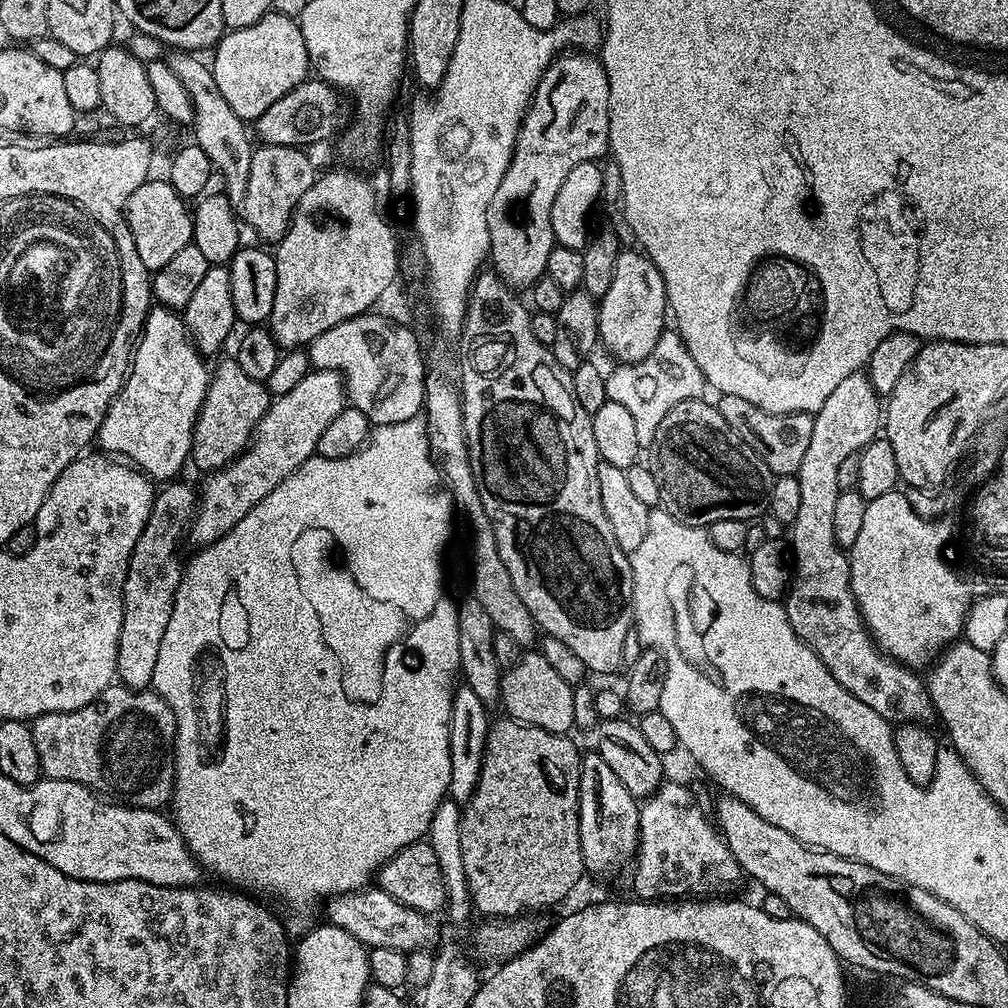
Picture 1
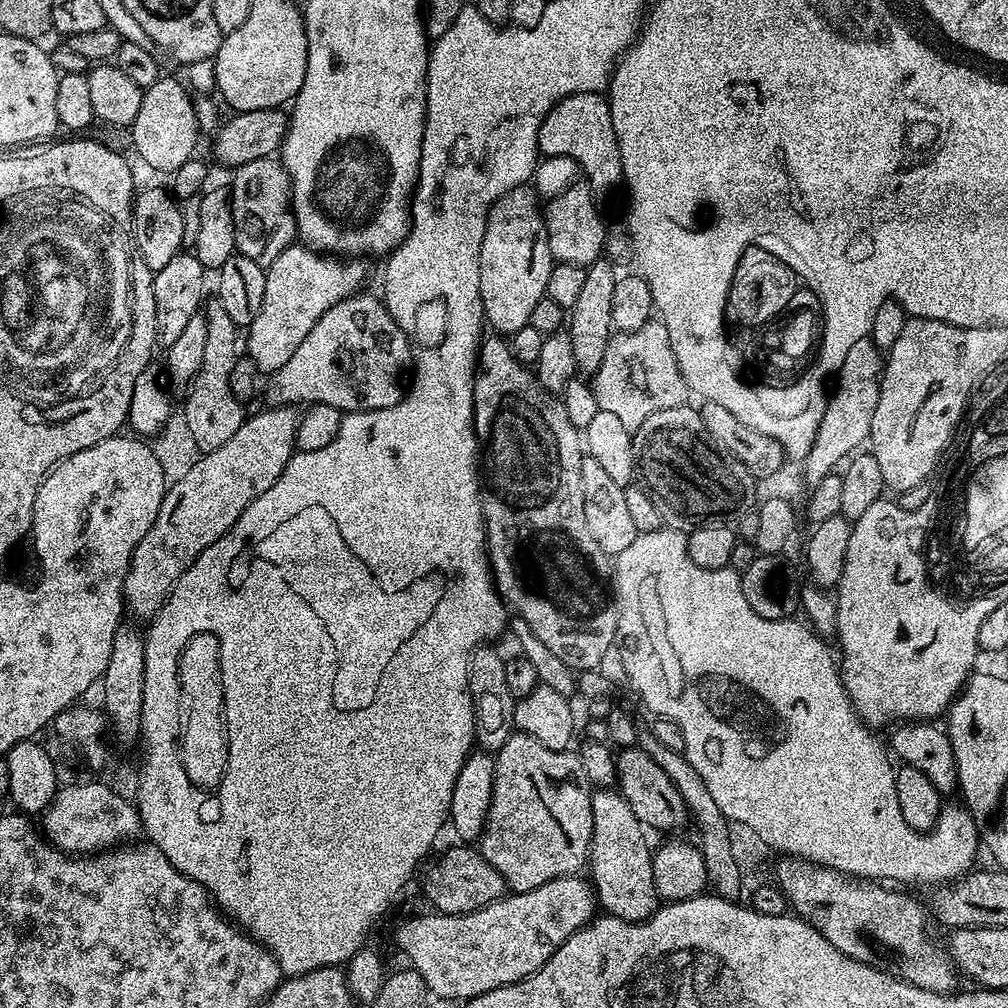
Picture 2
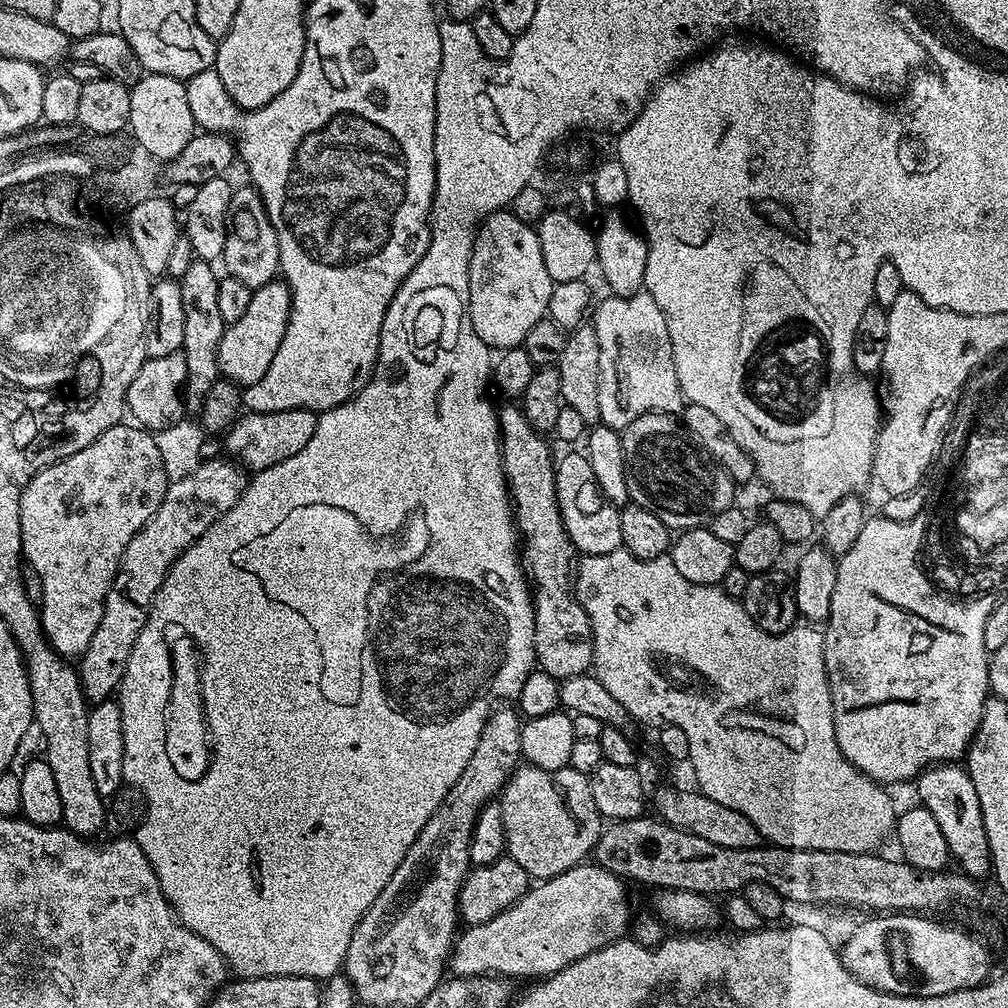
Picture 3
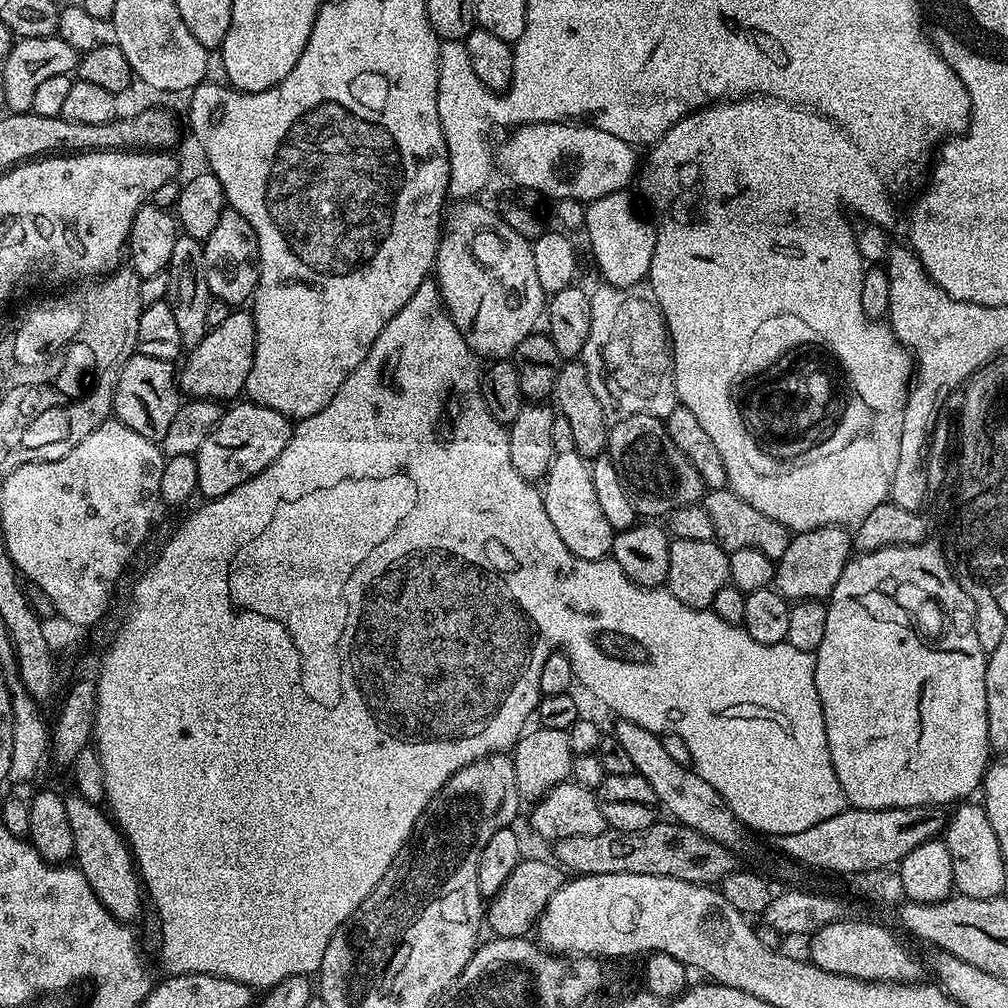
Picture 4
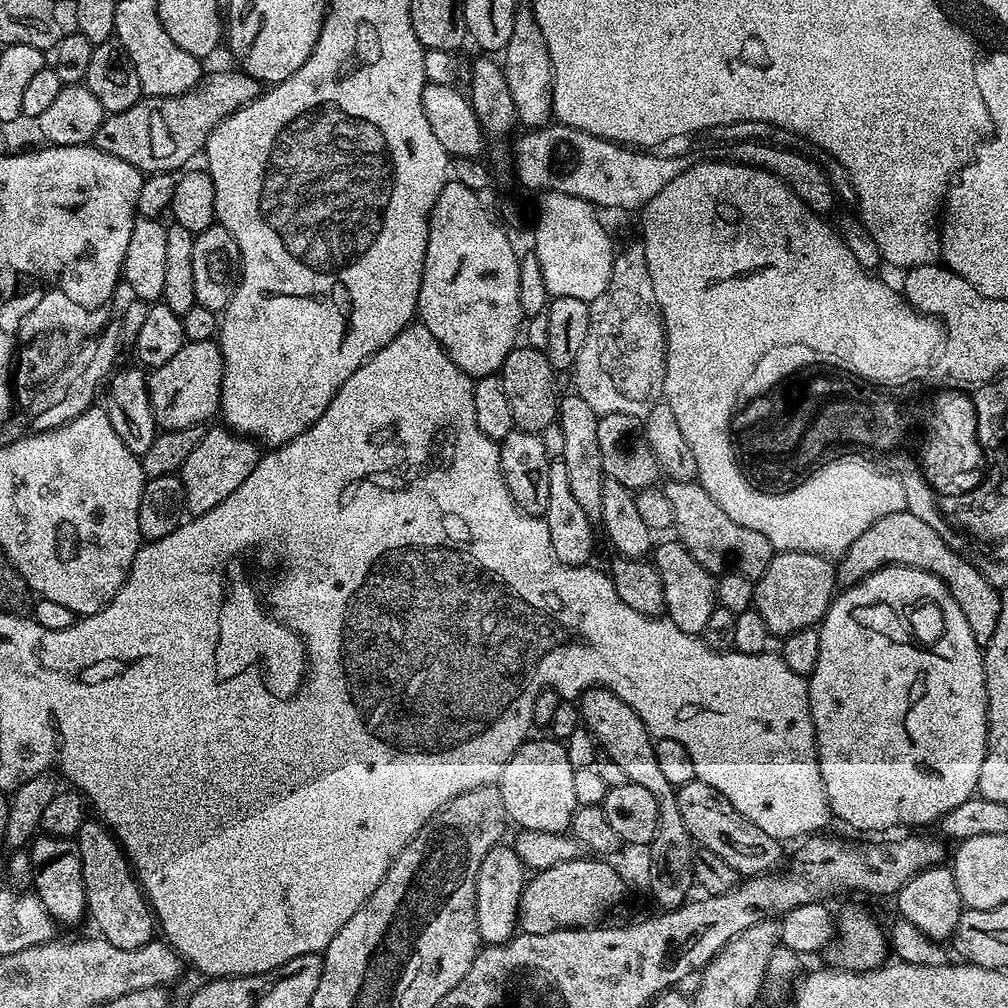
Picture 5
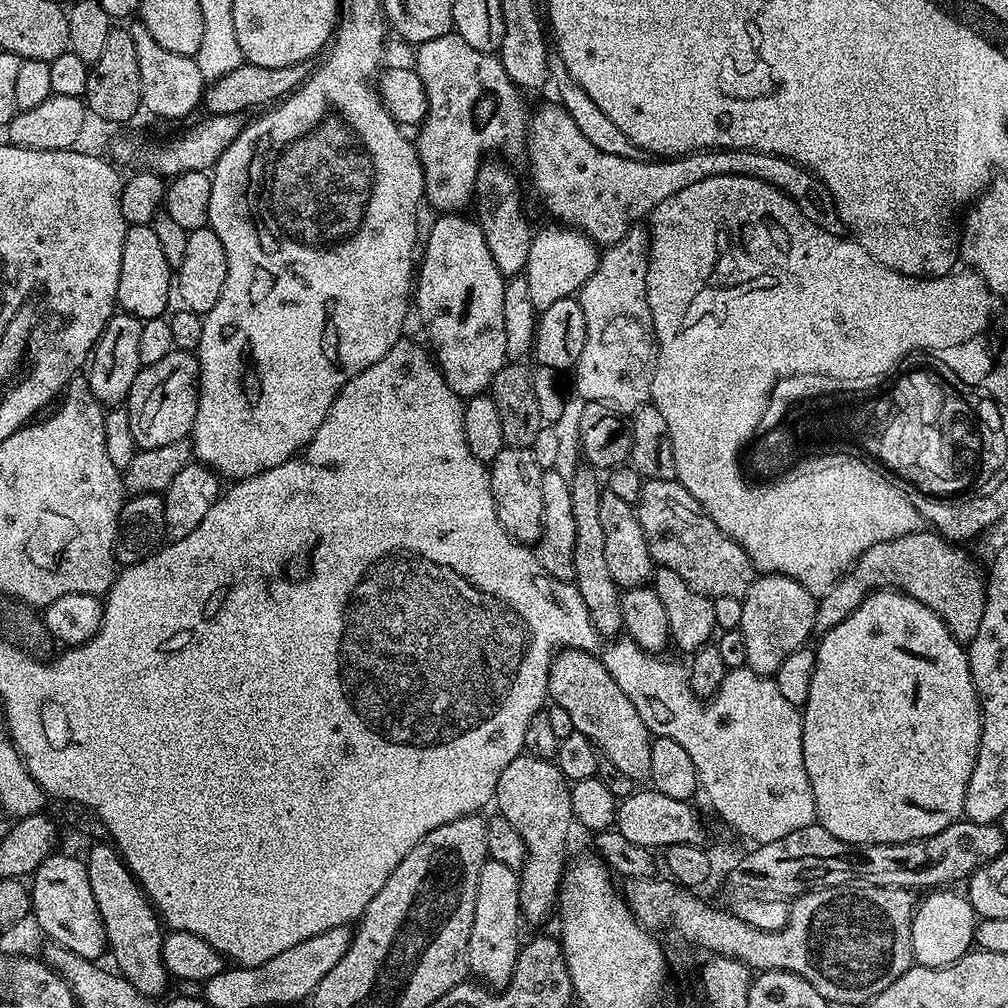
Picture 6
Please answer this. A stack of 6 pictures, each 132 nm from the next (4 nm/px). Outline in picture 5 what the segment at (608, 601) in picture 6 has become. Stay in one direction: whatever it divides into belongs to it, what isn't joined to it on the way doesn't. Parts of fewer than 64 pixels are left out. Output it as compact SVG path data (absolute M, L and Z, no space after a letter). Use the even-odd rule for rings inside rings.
M561 395L558 400L558 423L562 430L564 450L559 459L566 466L566 478L570 481L570 490L574 494L578 506L586 510L588 517L594 522L602 518L602 482L606 479L602 466L602 454L598 450L598 422L600 416L581 396Z

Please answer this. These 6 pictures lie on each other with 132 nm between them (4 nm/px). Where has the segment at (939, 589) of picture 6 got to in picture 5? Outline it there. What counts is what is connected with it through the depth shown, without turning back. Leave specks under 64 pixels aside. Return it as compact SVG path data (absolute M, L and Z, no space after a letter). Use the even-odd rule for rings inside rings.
M906 509L896 514L888 514L871 524L870 528L856 538L839 557L836 580L841 587L856 585L862 578L868 577L880 567L906 565L921 572L938 577L947 586L948 595L960 606L974 638L981 646L988 644L997 626L1001 614L1001 600L997 587L982 577L965 555L954 549L933 530L929 524L921 521ZM996 588L996 589L995 589Z

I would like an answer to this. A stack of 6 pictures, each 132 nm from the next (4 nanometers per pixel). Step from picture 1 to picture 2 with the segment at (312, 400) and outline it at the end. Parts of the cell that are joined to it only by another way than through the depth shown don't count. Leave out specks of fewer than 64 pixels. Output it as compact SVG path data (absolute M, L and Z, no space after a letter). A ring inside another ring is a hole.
M268 406L265 412L256 412L253 416L251 413L223 446L203 453L198 460L192 462L186 474L167 485L158 518L154 518L154 526L146 530L146 538L138 542L130 558L130 566L124 579L124 607L129 613L133 612L143 622L151 621L168 601L176 580L182 578L182 574L196 561L198 554L202 554L206 546L218 542L222 534L229 532L240 521L242 510L246 510L246 506L250 506L254 498L266 494L266 490L270 490L270 486L278 482L282 470L286 470L286 462L290 462L293 452L297 451L296 431L299 425L300 416L292 406Z

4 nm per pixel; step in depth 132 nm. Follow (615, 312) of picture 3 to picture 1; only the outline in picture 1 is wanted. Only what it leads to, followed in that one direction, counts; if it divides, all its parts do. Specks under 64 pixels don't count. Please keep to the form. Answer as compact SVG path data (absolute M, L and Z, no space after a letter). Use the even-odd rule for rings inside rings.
M666 330L652 353L637 364L620 364L606 376L606 394L609 400L622 402L634 414L634 427L641 442L651 442L662 418L678 406L678 402L699 400L705 395L706 381L698 362L690 358L686 342L675 330Z

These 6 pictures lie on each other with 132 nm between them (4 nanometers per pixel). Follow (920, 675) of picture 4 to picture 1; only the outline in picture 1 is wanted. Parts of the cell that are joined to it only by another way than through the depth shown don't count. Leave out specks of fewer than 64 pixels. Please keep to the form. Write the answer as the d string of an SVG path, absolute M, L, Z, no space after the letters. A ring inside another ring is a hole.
M899 491L882 494L880 501L868 501L862 531L848 557L850 586L868 633L881 652L913 670L927 669L949 644L961 639L964 619L974 603L968 588L964 588L964 584L960 584L960 580L956 580L956 576L952 576L952 572L937 560L936 544L924 535L924 528L917 517L911 506L902 502Z

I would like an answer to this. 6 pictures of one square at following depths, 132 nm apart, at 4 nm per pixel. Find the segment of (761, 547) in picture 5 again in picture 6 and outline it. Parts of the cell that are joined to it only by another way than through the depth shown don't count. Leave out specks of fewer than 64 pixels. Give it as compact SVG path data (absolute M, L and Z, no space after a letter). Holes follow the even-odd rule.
M644 480L634 507L653 565L674 570L674 574L686 578L686 582L690 582L690 586L694 586L694 590L704 596L743 598L748 595L758 575L752 559L746 554L746 550L742 550L742 546L738 546L738 542L718 530L718 526L700 509L700 503L680 485L679 480Z

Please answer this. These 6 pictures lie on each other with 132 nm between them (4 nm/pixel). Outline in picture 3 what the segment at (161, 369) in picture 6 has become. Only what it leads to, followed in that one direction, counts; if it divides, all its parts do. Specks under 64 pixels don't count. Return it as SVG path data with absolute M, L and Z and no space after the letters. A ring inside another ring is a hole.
M279 279L255 289L250 298L250 306L246 306L246 314L242 314L238 322L229 324L224 329L222 342L218 346L220 376L237 386L258 382L258 378L262 378L262 374L270 370L270 362L274 362L278 346L282 346L282 334L286 334L291 309L292 296L288 292L287 284Z

